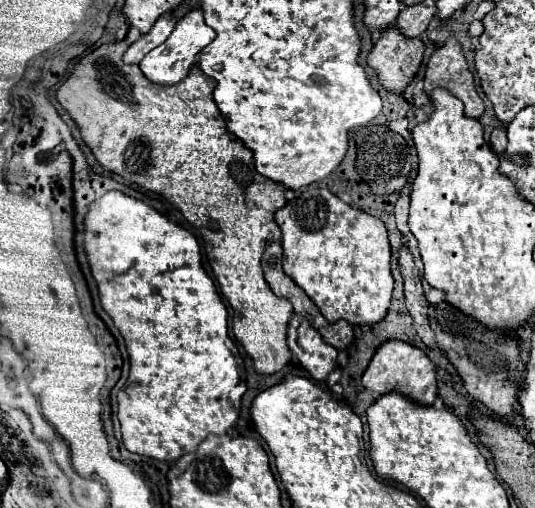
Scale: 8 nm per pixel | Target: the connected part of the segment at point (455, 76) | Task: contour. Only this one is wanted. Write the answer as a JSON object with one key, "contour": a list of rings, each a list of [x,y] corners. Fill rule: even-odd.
{"contour":[[[449,38],[443,46],[439,46],[431,54],[427,62],[423,92],[429,94],[435,86],[449,88],[465,104],[467,116],[479,118],[483,114],[485,110],[483,100],[475,90],[473,74],[469,72],[467,60],[463,56],[463,48],[457,38]]]}

